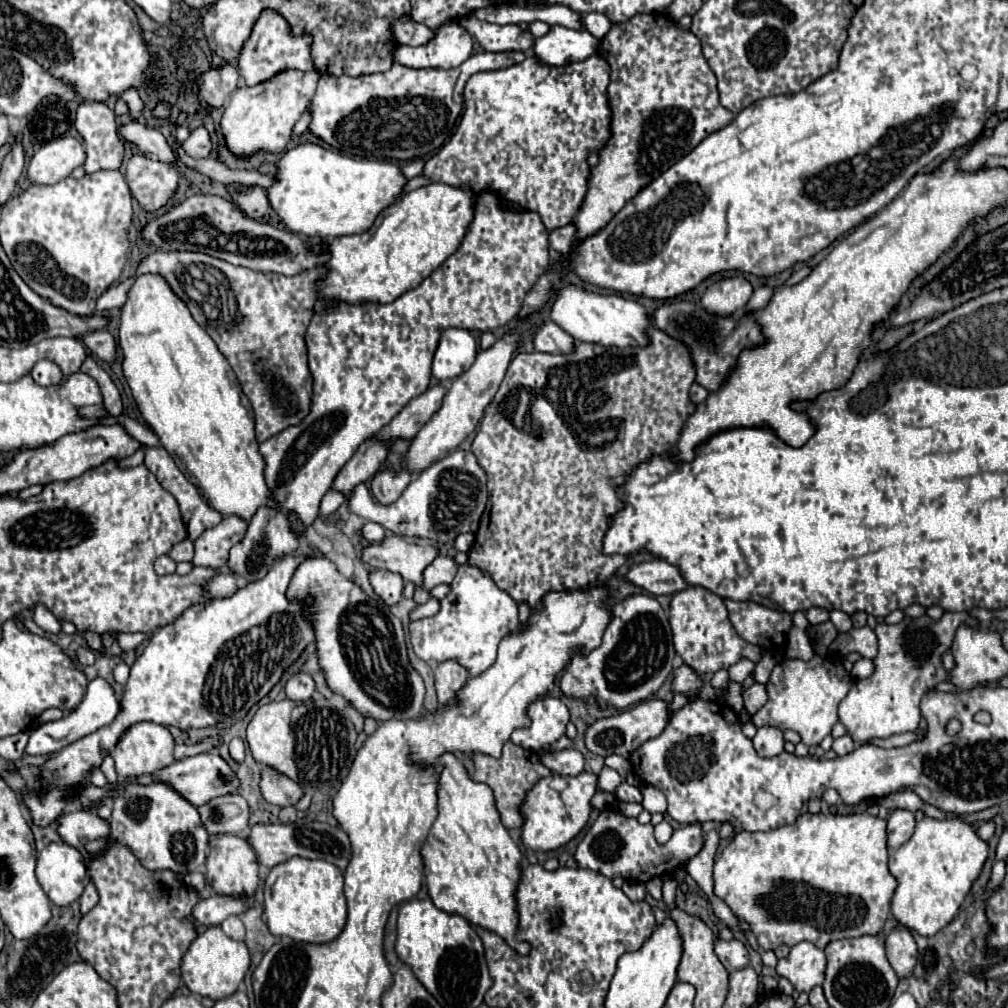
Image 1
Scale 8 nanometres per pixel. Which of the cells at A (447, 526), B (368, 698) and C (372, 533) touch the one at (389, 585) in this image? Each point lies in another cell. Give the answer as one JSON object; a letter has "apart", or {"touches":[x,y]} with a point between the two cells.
{"A":"apart","B":{"touches":[381,601]},"C":"apart"}

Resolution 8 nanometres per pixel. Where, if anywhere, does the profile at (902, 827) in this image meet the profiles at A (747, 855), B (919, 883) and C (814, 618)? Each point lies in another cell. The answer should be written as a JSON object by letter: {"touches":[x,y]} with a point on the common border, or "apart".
{"A":{"touches":[885,836]},"B":{"touches":[907,839]},"C":"apart"}

